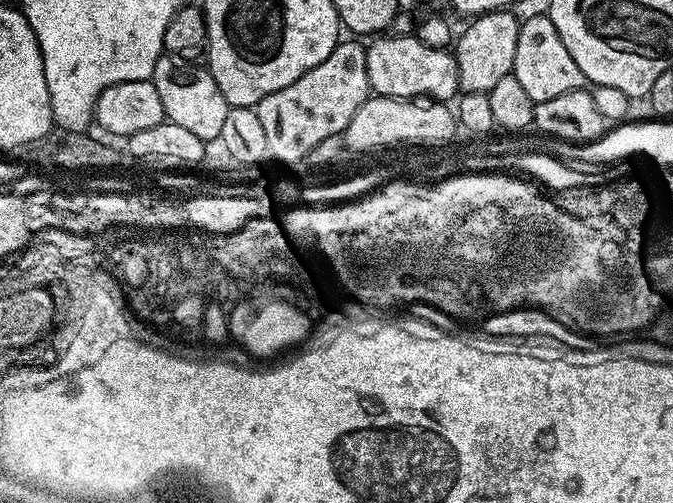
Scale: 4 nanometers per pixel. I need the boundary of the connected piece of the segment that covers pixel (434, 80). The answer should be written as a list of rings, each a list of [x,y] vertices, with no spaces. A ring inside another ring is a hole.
[[[414,34],[410,36],[377,35],[365,47],[364,53],[368,86],[375,95],[393,96],[395,100],[431,98],[448,102],[461,91],[455,55],[448,48],[426,46],[426,42],[422,42]]]

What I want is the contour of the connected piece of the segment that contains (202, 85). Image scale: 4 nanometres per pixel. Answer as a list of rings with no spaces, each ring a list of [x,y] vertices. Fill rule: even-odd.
[[[161,54],[152,71],[151,82],[158,90],[158,98],[162,98],[165,117],[171,123],[190,130],[205,142],[219,141],[230,105],[203,63]]]

